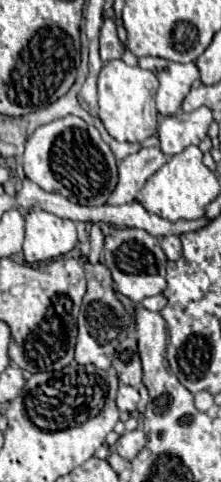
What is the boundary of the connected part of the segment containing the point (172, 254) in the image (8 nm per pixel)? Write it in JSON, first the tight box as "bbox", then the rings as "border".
{"bbox":[159,235,181,261],"border":[[[177,235],[161,237],[161,239],[159,239],[159,243],[161,243],[161,247],[163,247],[163,251],[165,251],[167,259],[177,261],[177,259],[181,257],[181,241],[179,241],[179,237],[177,237]]]}

